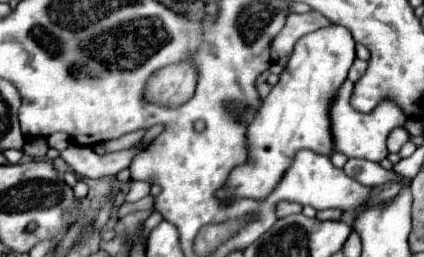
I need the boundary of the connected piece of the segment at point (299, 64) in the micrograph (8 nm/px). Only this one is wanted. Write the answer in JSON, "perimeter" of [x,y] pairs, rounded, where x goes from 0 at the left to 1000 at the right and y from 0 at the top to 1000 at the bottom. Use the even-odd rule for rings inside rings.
{"perimeter":[[[809,97],[762,105],[762,121],[738,121],[719,136],[696,175],[686,230],[677,237],[658,323],[620,385],[616,424],[606,432],[597,479],[583,502],[583,564],[592,588],[592,634],[554,650],[531,728],[512,751],[528,782],[550,770],[630,767],[672,658],[682,650],[691,603],[705,580],[733,580],[743,595],[781,595],[790,650],[809,650],[818,611],[781,580],[781,510],[776,510],[776,393],[781,370],[814,315],[818,276],[837,230],[837,160],[833,136]]]}

